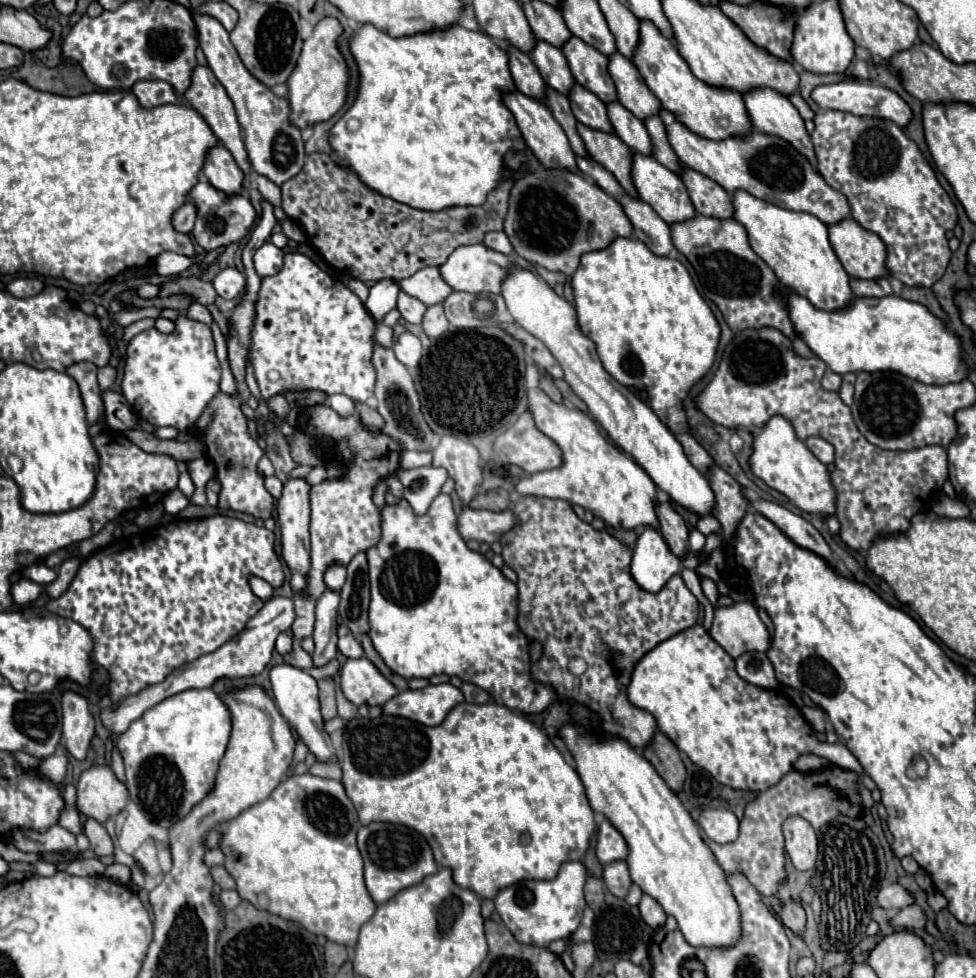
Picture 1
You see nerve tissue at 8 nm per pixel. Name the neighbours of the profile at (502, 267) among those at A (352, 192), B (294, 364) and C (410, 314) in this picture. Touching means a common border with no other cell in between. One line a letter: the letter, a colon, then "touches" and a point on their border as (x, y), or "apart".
A: touches (456, 248)
B: apart
C: apart

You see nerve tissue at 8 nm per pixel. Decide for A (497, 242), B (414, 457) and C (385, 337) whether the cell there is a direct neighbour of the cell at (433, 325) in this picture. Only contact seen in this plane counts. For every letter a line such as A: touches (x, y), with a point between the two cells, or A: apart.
A: apart
B: apart
C: apart

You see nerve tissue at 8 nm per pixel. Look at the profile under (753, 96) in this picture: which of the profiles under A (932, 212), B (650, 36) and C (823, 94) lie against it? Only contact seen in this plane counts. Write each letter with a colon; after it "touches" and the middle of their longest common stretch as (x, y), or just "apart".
A: touches (813, 149)
B: touches (746, 110)
C: apart

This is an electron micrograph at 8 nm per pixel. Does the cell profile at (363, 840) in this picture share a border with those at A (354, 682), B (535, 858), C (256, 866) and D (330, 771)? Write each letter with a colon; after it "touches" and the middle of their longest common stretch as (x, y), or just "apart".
A: apart
B: touches (408, 828)
C: touches (363, 867)
D: apart

